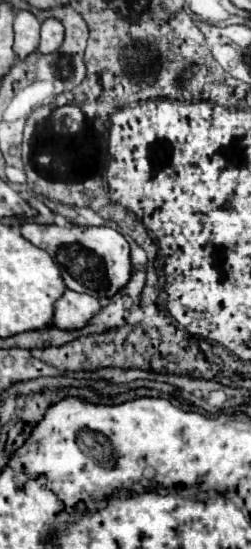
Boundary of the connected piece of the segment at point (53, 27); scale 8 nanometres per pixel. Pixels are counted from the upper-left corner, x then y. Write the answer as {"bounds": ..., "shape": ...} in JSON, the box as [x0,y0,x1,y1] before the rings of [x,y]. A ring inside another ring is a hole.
{"bounds":[39,18,63,54],"shape":[[[49,18],[41,26],[41,42],[39,42],[39,54],[51,54],[55,52],[63,42],[63,24],[55,18]]]}

